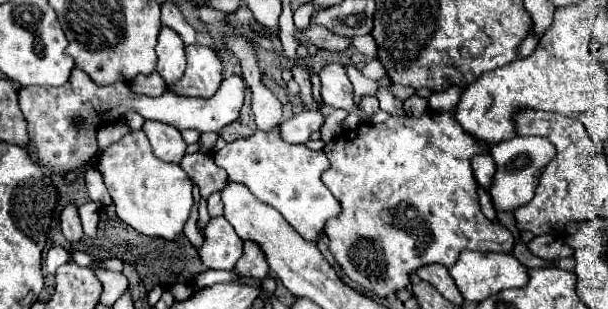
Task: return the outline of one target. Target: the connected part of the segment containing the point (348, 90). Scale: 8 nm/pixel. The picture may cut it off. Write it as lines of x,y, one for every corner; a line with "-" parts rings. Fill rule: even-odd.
329,63
319,71
321,99
333,109
353,111
353,85
341,63

